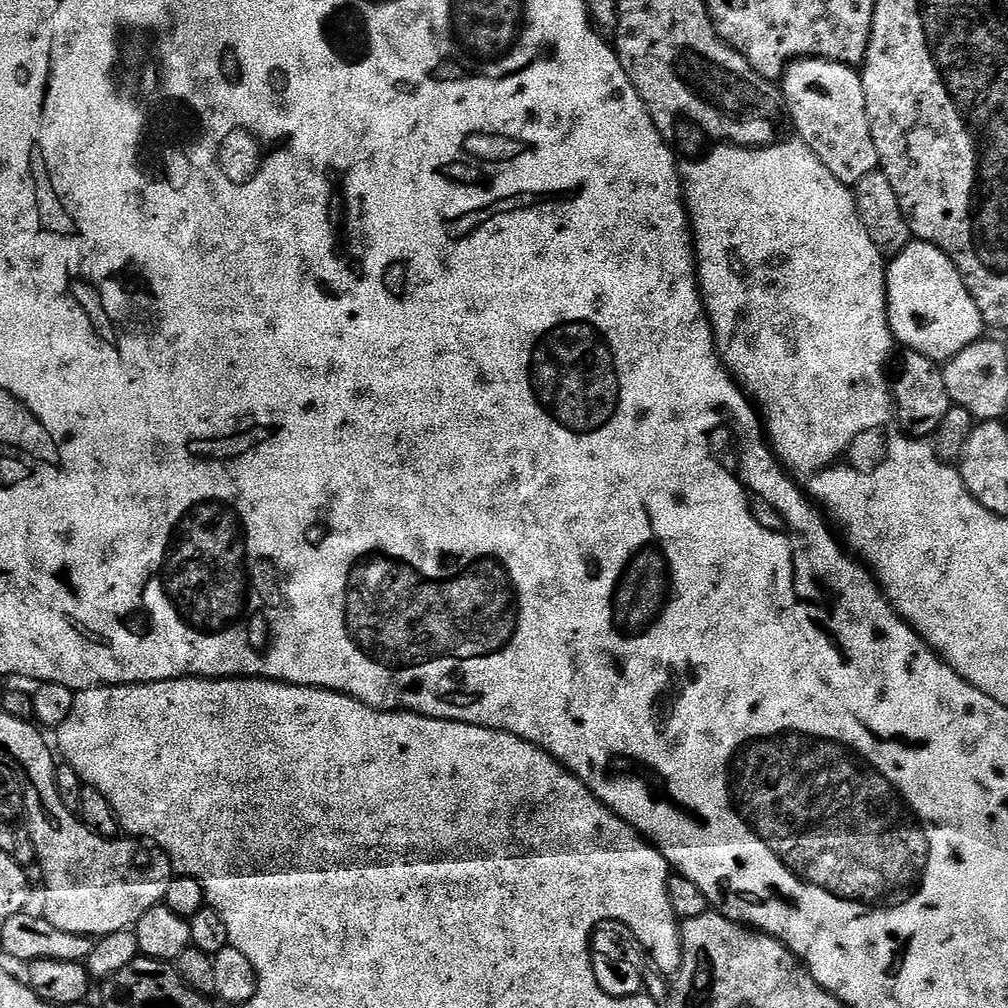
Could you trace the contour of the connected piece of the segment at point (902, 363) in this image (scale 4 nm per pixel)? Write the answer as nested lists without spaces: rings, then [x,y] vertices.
[[[904,350],[901,353],[900,361],[898,356],[890,372],[895,419],[907,435],[913,438],[931,437],[938,430],[938,426],[942,426],[946,410],[954,406],[950,394],[946,394],[944,369],[937,361],[917,352]]]

